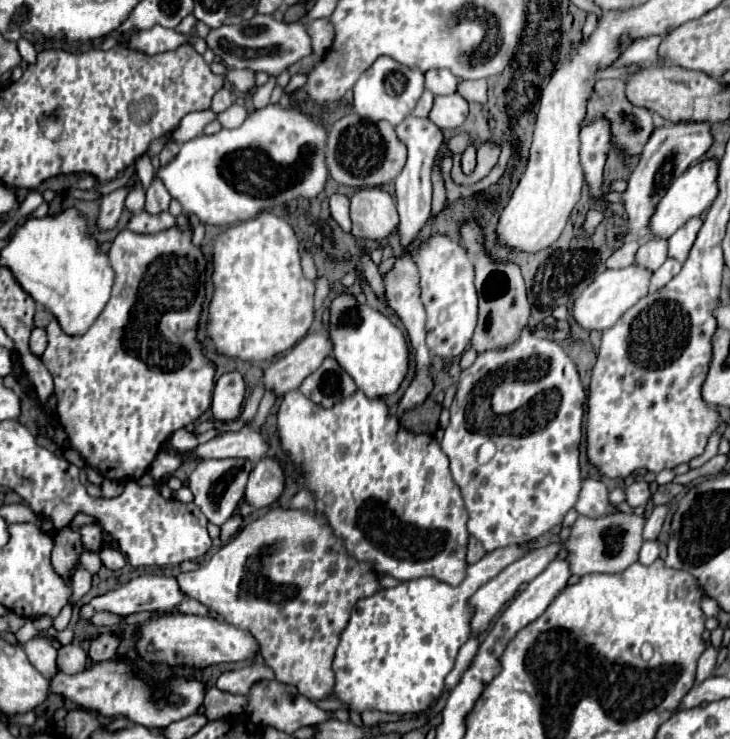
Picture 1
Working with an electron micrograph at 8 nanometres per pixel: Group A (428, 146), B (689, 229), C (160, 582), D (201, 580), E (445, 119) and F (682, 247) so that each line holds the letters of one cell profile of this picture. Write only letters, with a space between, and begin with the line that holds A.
A
B F
C
D
E

